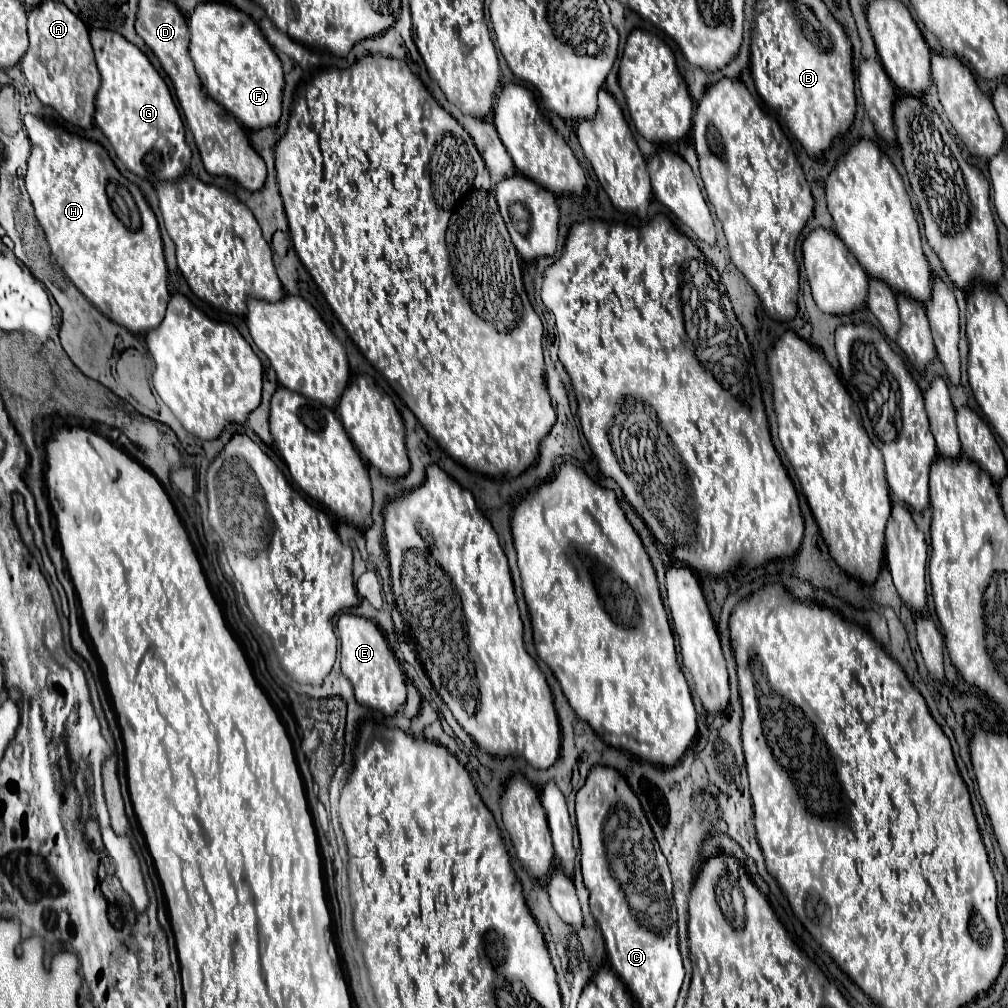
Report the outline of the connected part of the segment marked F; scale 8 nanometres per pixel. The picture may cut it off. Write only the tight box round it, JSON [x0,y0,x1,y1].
[188,3,284,129]

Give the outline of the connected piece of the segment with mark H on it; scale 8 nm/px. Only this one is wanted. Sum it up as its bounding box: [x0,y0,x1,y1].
[24,115,171,333]

